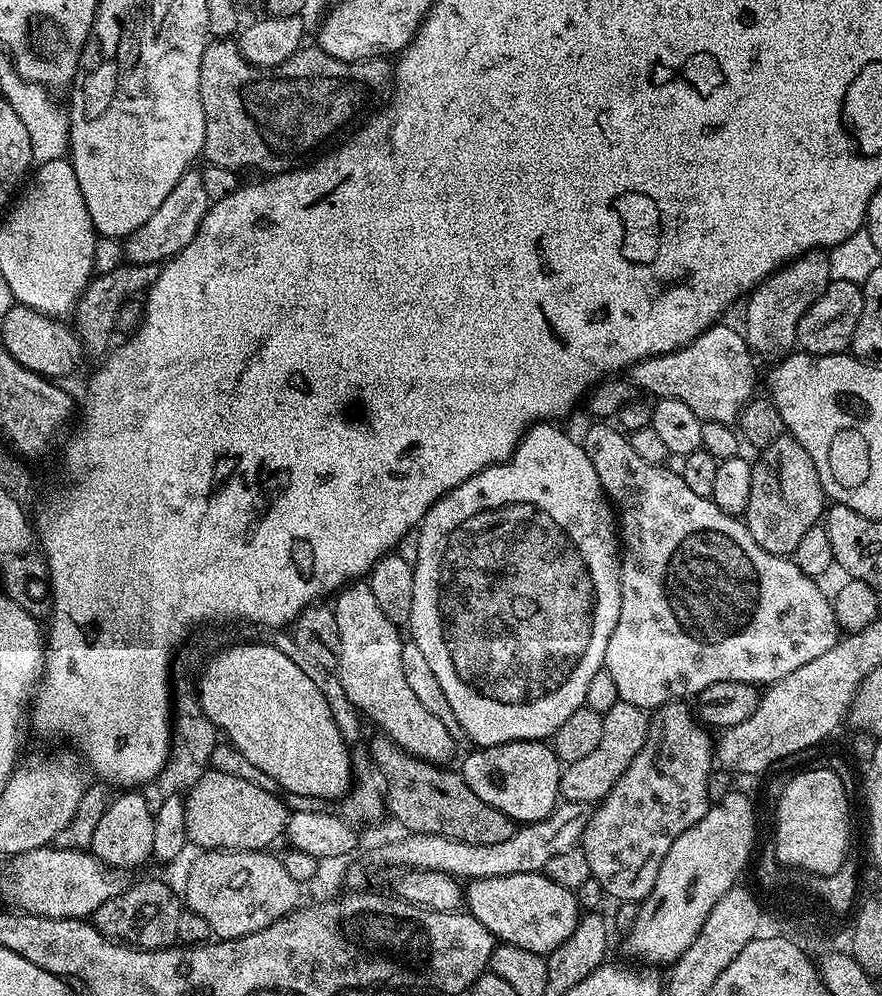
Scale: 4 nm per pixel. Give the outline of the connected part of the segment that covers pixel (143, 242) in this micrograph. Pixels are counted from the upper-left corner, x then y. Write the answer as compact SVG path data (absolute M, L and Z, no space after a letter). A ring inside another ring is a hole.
M196 170L185 172L178 186L174 186L174 190L166 194L166 202L162 202L162 206L158 206L158 210L150 214L148 221L142 222L142 226L138 226L138 230L131 232L123 241L123 259L130 264L163 265L192 241L209 207L208 188L204 185L203 178Z

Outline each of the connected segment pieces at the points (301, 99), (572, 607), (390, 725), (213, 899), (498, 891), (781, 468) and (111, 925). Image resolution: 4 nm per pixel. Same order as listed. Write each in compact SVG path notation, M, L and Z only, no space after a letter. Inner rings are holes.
M216 38L204 47L202 54L202 70L200 71L200 93L202 94L202 114L206 114L206 138L204 139L203 159L209 160L216 168L257 168L260 174L275 174L278 172L287 172L299 165L303 156L311 157L316 147L323 140L328 140L364 103L368 100L368 92L376 92L383 86L384 80L389 79L390 64L384 58L373 58L371 60L362 60L353 62L351 60L339 60L330 54L326 54L319 46L301 47L299 52L295 52L286 62L282 62L273 68L259 69L250 62L240 52L235 39Z
M541 422L533 424L525 432L524 437L520 439L520 445L512 452L507 460L501 464L491 464L488 468L483 468L478 474L471 476L466 482L462 482L454 490L450 490L432 506L432 509L424 515L423 520L418 525L418 533L420 537L416 540L416 560L414 559L414 606L410 610L410 618L407 627L412 628L412 640L416 643L416 648L420 651L420 656L424 659L426 667L432 671L432 676L436 679L436 684L440 687L440 692L444 695L444 700L448 703L448 708L452 711L454 719L460 723L460 728L473 740L473 745L489 748L495 744L505 744L511 740L539 740L547 741L556 731L558 726L562 726L562 722L566 722L566 718L570 718L570 714L574 714L574 710L585 707L584 699L586 698L586 690L590 686L594 674L598 674L604 666L606 658L606 642L610 642L610 634L614 634L614 626L618 626L618 610L620 609L620 562L621 557L618 555L618 516L614 511L613 505L607 496L604 495L604 488L598 482L598 474L594 470L594 466L590 462L590 458L585 454L583 447L579 443L576 444L563 432L557 425L552 422Z
M361 578L335 593L332 613L338 618L338 634L342 634L342 654L338 675L342 682L342 690L346 690L346 698L354 705L357 713L369 716L377 724L379 731L392 740L411 756L429 760L431 764L441 766L449 763L456 744L448 733L448 728L420 701L418 693L412 689L408 681L408 672L404 669L404 644L400 641L401 629L386 614L382 614L382 606L374 599L374 594L367 579Z
M268 850L201 851L184 880L182 900L187 911L206 918L212 936L221 940L243 940L245 936L281 920L301 903L302 886L286 874L280 856L272 854Z
M543 871L473 880L466 888L466 908L474 918L478 918L478 922L482 922L482 926L486 926L486 930L492 932L497 941L522 946L526 950L534 950L541 954L552 952L562 942L566 942L566 938L574 934L582 915L575 891L566 886L558 886L558 882L545 876Z
M779 436L770 446L759 449L752 466L750 502L743 514L750 534L762 550L775 556L791 557L798 541L810 526L821 523L826 512L824 487L810 454L793 436Z
M142 880L138 884L133 883L122 894L102 902L102 906L98 906L98 910L92 913L90 922L109 940L131 944L134 948L170 948L177 943L178 918L181 911L181 897L172 893L170 885L163 884L160 880Z

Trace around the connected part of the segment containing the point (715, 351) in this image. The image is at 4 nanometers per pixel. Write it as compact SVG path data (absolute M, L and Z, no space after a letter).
M724 323L713 324L698 338L689 342L685 348L664 352L660 356L647 356L646 359L640 360L627 369L627 379L631 380L641 393L653 392L653 397L656 398L673 396L686 402L686 406L690 406L690 410L694 410L694 414L698 414L698 418L702 422L709 420L735 425L739 421L740 412L744 409L745 404L753 399L755 392L752 391L756 388L756 368L752 365L754 353L748 347L748 341L744 339L743 331L736 329L735 332L730 325Z

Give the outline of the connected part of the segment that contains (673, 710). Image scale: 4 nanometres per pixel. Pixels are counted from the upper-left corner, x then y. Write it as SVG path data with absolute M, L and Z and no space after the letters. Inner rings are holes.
M669 702L651 717L643 752L634 754L634 762L630 762L622 778L614 782L610 794L606 794L589 815L582 851L586 854L586 862L590 862L592 879L604 887L611 899L613 896L616 900L644 901L650 890L654 890L654 878L658 878L662 858L666 858L670 846L674 846L674 838L690 830L690 826L699 822L709 810L708 778L714 771L714 740L708 737L709 729L686 705Z

